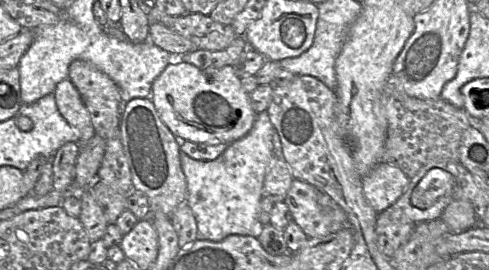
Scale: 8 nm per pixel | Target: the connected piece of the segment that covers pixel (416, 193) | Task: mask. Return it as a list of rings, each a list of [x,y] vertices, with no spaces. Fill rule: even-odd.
[[[433,169],[419,180],[410,194],[411,205],[427,208],[449,192],[454,185],[453,176],[445,171]]]

